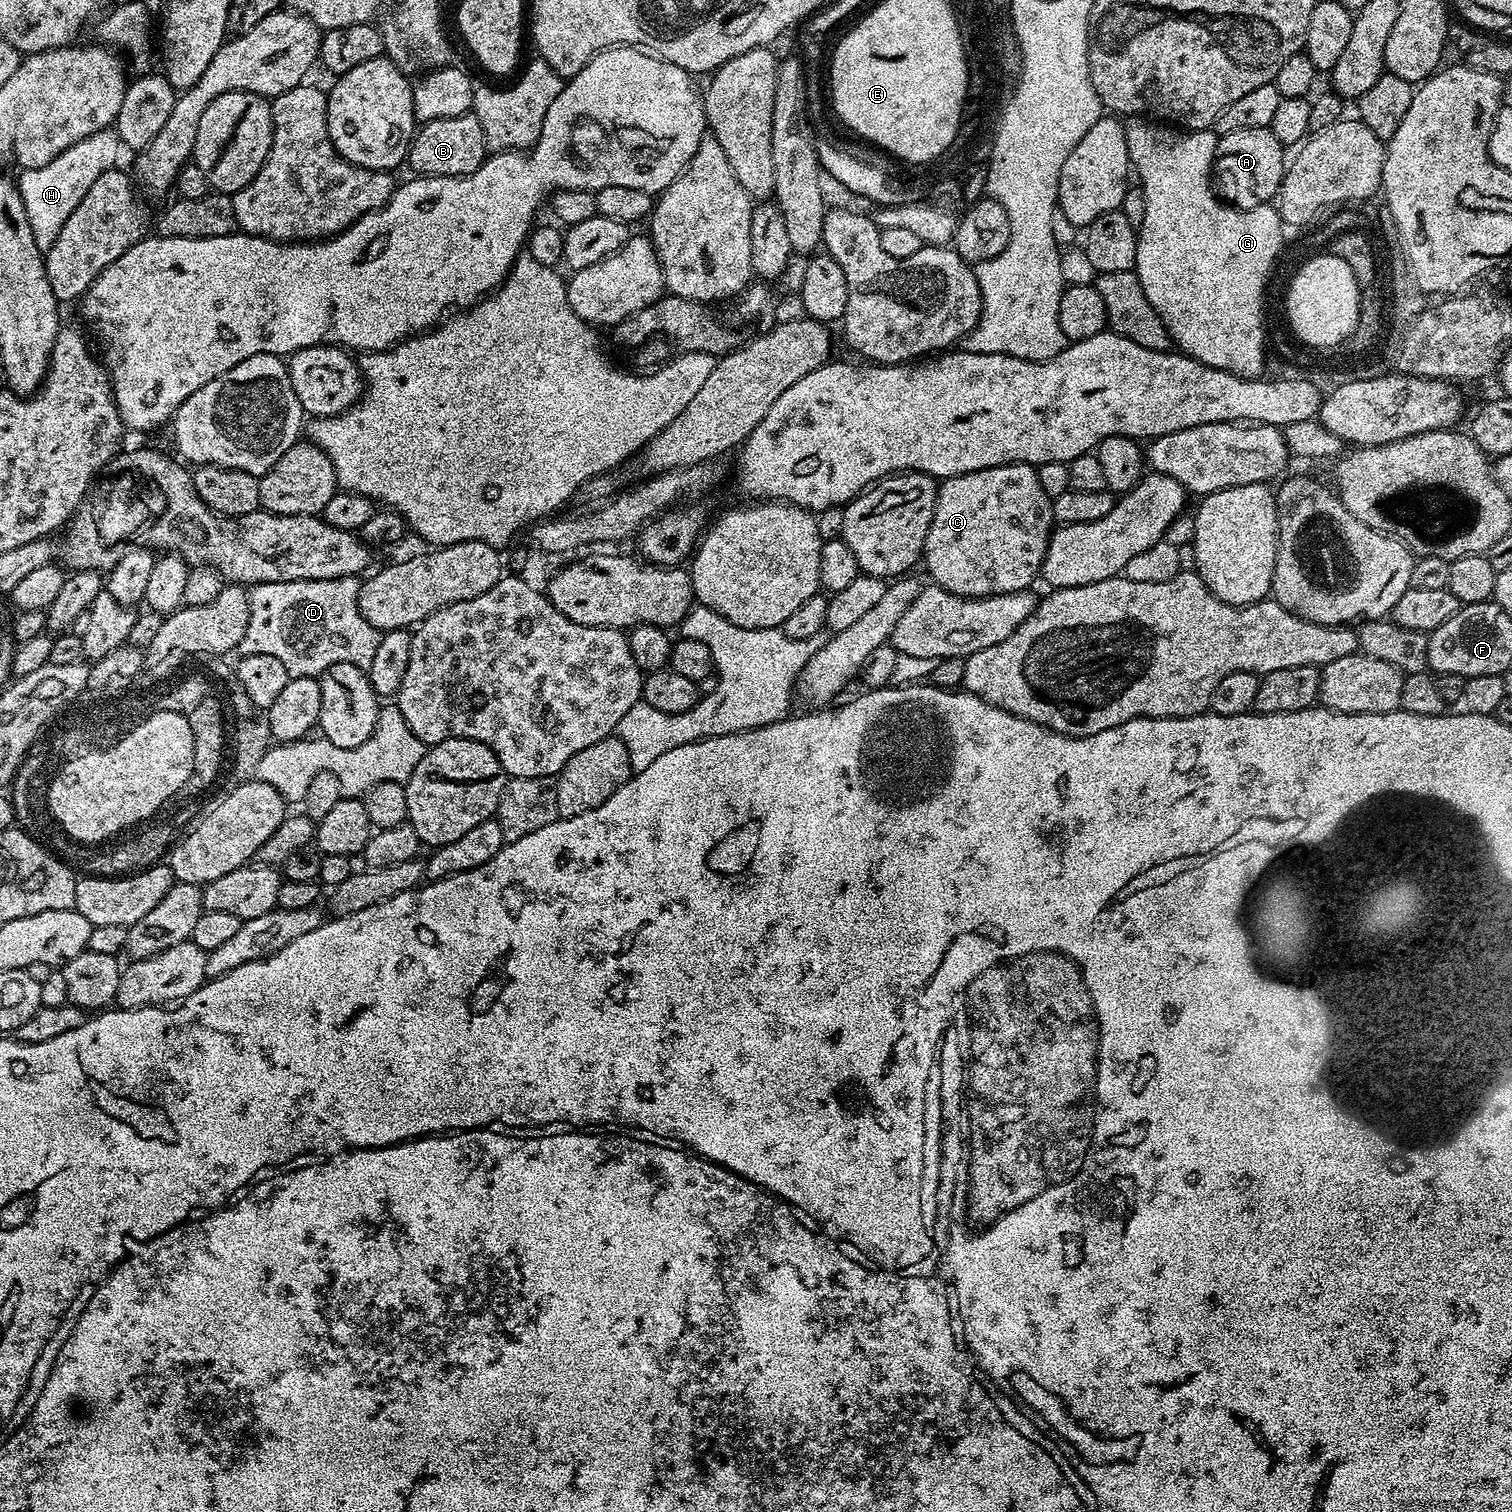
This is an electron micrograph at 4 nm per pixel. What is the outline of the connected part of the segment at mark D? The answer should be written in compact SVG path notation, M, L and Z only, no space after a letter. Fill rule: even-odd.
M347 576L251 585L250 622L242 634L240 655L274 654L286 666L289 677L319 677L334 662L350 662L367 670L374 662L382 633L362 618L358 606L361 583L360 576Z

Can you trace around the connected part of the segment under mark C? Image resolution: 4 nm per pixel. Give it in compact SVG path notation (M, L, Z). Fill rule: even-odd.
M1003 464L994 466L986 470L974 470L966 474L949 476L939 481L936 489L936 505L934 506L934 518L930 522L930 530L926 534L924 543L924 555L922 557L922 568L928 571L928 580L944 588L950 594L955 596L997 596L998 594L1010 594L1011 592L1023 592L1031 589L1032 579L1041 575L1046 550L1048 549L1048 540L1052 537L1054 531L1054 521L1052 519L1052 500L1042 490L1042 485L1038 483L1038 474L1036 468L1030 464Z

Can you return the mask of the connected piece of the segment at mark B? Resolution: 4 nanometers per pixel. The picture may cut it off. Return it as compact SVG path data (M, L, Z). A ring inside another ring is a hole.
M471 114L458 118L438 118L437 120L425 120L416 129L416 135L412 137L412 145L408 147L407 167L413 168L416 176L465 176L474 174L484 164L486 159L486 141L484 131L478 122L478 118Z

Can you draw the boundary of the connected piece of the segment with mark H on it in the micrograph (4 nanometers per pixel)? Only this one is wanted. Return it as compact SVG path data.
M115 127L103 128L98 130L98 134L92 134L83 144L75 144L70 146L70 150L62 150L62 154L54 158L54 162L46 162L46 166L37 168L26 168L19 173L18 187L26 206L26 218L30 218L30 230L34 230L34 242L38 242L41 252L48 252L50 246L54 246L62 226L66 226L66 218L70 218L70 214L74 214L74 206L82 202L84 194L79 187L76 189L76 183L80 180L80 171L84 164L104 155L103 167L115 168L120 152L122 153L122 145Z

